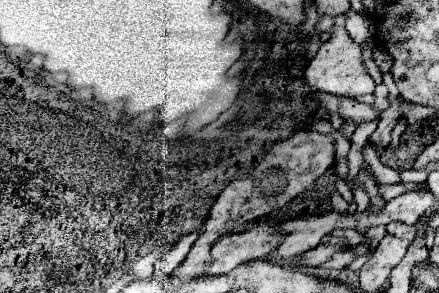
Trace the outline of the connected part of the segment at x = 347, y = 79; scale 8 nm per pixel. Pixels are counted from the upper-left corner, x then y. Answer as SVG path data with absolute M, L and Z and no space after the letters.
M337 28L333 32L333 36L323 42L323 46L319 48L317 56L309 62L307 70L305 70L305 78L307 84L313 90L321 90L321 92L329 92L335 96L349 96L349 98L357 98L361 94L373 94L375 90L375 82L373 78L367 74L365 66L363 66L363 58L361 58L361 46L355 44L347 30Z

